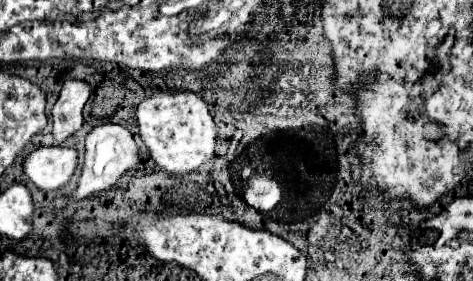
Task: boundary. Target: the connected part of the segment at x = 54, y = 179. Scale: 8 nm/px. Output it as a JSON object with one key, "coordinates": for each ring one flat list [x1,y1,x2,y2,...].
{"coordinates":[[38,147,24,159,24,173,38,189,56,191,70,181,76,165,78,153,72,147]]}

